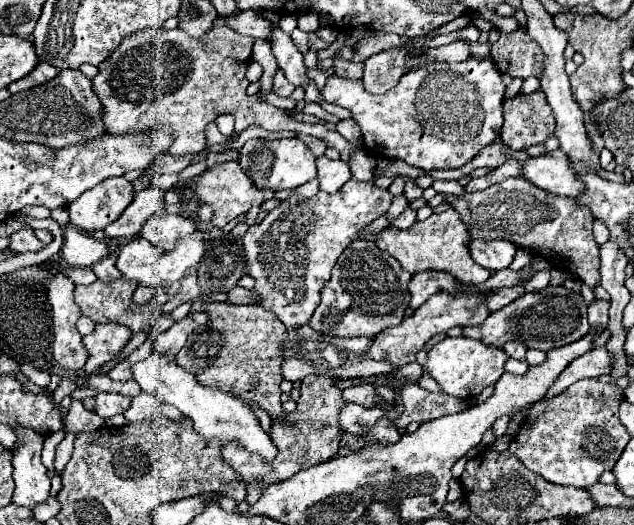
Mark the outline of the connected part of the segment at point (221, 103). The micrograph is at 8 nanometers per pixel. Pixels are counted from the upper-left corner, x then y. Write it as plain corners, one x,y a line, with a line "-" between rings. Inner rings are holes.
218,18
214,22
214,28
200,40
190,38
180,28
174,30
140,30
134,36
128,36
110,56
98,66
98,74
92,78
94,94
100,98
104,114
102,122
106,132
116,134
128,134
128,132
148,132
156,126
156,122
162,122
166,126
172,126
174,142
168,150
172,156
180,154
194,154
202,152
206,148
206,136
204,128
208,122
216,120
218,114
234,114
236,120
236,132
242,132
246,126
256,124
264,130
294,130
300,132
302,124
288,116
288,112
270,105
257,95
248,96
248,80
246,80
246,66
250,62
250,50
254,40
250,36
242,36
234,30
230,30
224,22
224,18

